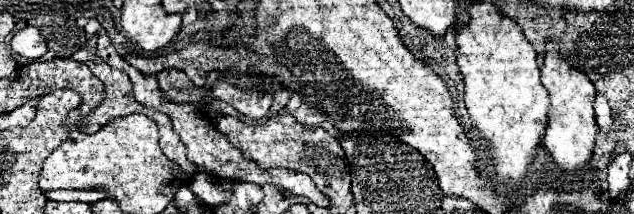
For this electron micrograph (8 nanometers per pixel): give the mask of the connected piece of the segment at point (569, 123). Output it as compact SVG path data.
M550 39L546 43L544 59L542 59L542 85L548 89L550 95L550 111L548 111L548 127L544 133L544 145L554 157L554 161L562 167L564 173L574 175L580 167L588 163L594 149L596 137L596 115L594 115L594 95L596 89L586 73L572 69L558 53L558 41Z

